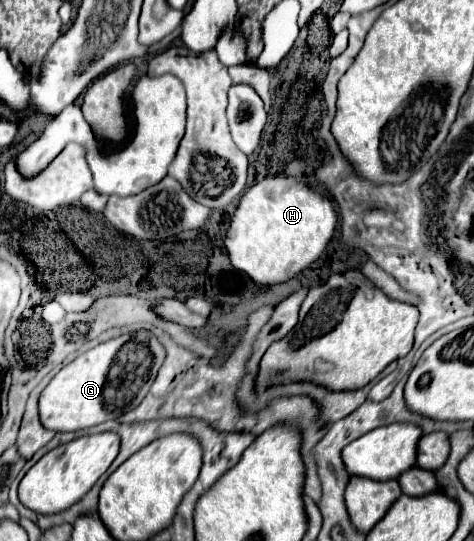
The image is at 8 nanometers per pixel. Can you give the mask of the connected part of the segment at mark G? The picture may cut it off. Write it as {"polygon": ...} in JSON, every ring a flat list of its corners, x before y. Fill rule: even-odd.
{"polygon":[[137,331,125,333,85,351,65,365,39,397,41,423,53,431,79,431,109,419,119,419,129,409,135,409,141,403,139,395,143,385,149,383,149,379,151,385,155,381,151,375,155,357,149,349,153,335,147,333,147,339,149,341,139,341]]}

